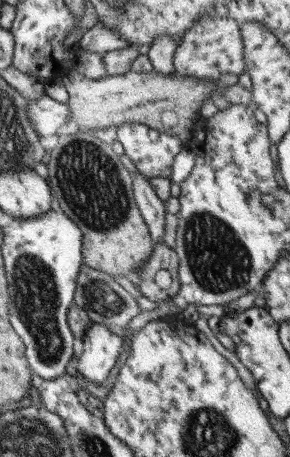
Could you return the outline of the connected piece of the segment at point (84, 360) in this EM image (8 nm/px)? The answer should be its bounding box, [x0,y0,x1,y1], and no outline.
[76,321,122,386]

